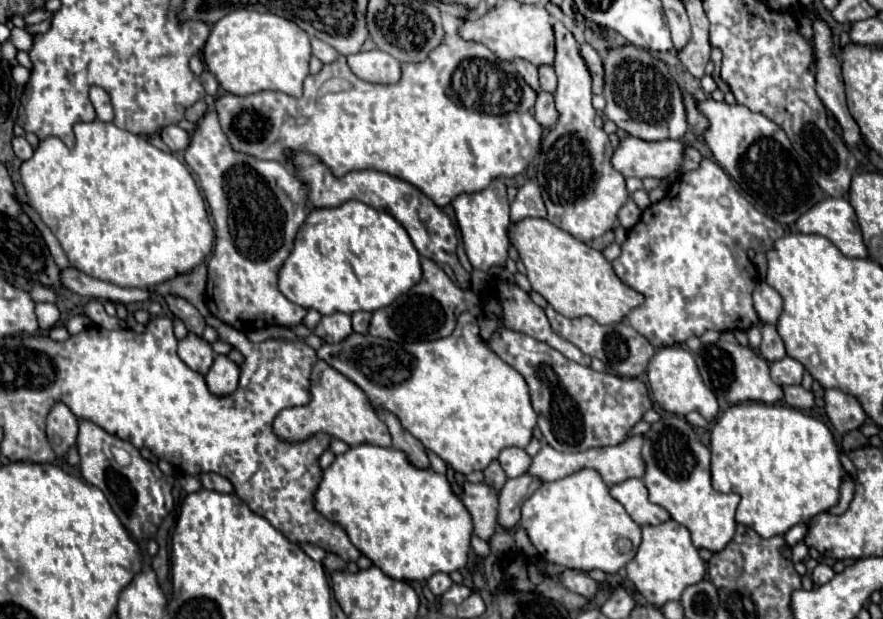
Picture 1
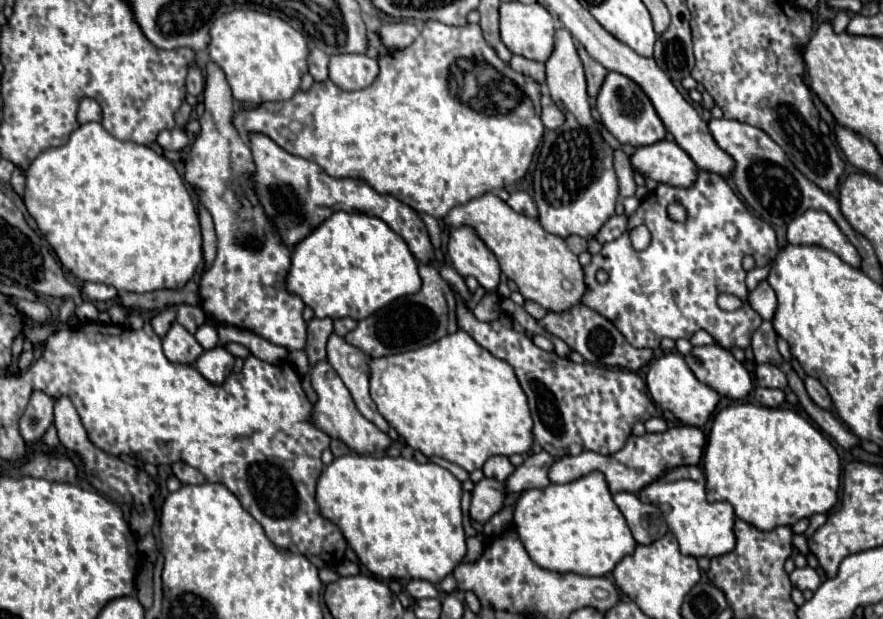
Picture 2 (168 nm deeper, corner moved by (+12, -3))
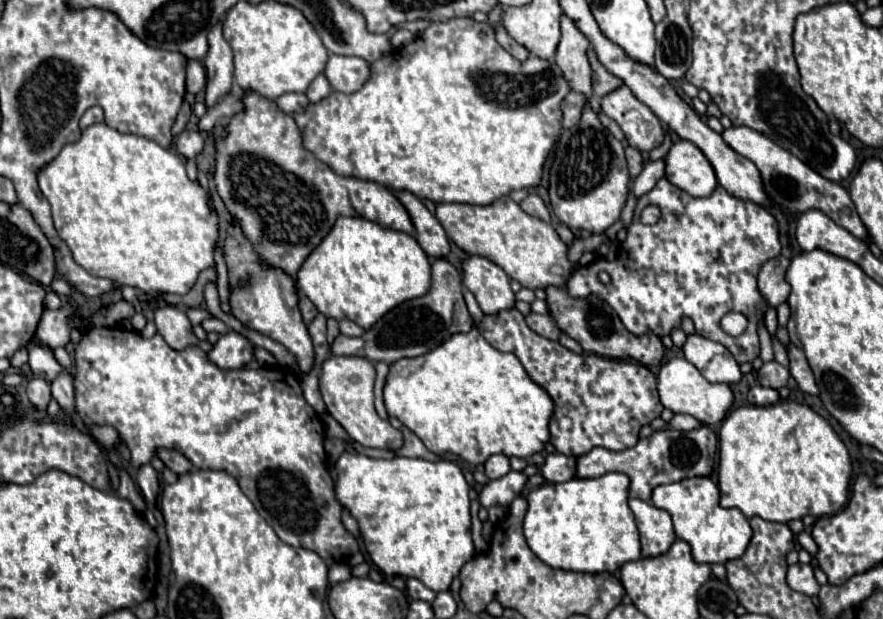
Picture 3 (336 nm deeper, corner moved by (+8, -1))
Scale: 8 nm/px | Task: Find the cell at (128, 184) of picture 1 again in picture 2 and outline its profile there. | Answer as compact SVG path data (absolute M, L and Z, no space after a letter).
M98 122L82 124L64 146L48 148L34 158L26 172L24 204L62 266L84 282L110 284L118 292L176 290L184 288L202 264L196 206L174 164L148 146L116 140Z

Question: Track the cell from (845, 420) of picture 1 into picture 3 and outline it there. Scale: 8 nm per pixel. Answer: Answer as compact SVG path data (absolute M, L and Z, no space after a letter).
M790 344L788 358L790 358L790 374L796 378L800 390L816 396L818 394L818 386L814 382L814 372L812 372L810 364L804 358L804 352L800 348L796 348L796 346Z

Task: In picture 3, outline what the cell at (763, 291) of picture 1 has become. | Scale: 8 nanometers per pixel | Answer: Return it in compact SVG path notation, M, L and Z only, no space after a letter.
M778 256L774 260L768 260L760 268L758 290L760 290L762 298L766 300L766 304L770 308L778 308L780 304L784 304L786 298L788 298L788 294L790 294L790 286L784 280L784 272L786 272L788 264L790 264L788 258Z

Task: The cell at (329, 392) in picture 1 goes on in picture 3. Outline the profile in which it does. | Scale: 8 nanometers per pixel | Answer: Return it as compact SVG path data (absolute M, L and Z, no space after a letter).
M330 356L320 372L320 394L326 410L336 418L336 422L350 434L350 438L366 448L398 450L402 446L402 432L392 428L390 422L382 420L374 410L374 364L366 358Z

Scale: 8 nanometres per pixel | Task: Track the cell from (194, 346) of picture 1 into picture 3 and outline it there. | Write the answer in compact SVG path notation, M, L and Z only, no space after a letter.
M160 306L156 310L156 326L158 326L158 334L166 340L166 344L174 350L184 350L188 346L198 346L204 352L208 352L212 348L212 344L208 344L206 340L198 340L190 320L186 318L182 308L176 306Z

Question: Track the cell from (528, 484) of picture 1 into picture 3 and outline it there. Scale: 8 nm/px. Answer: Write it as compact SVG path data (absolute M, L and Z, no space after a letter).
M560 452L548 454L544 458L544 464L538 466L540 474L548 480L548 482L566 482L574 478L574 470L576 470L576 458L572 456L564 456Z

